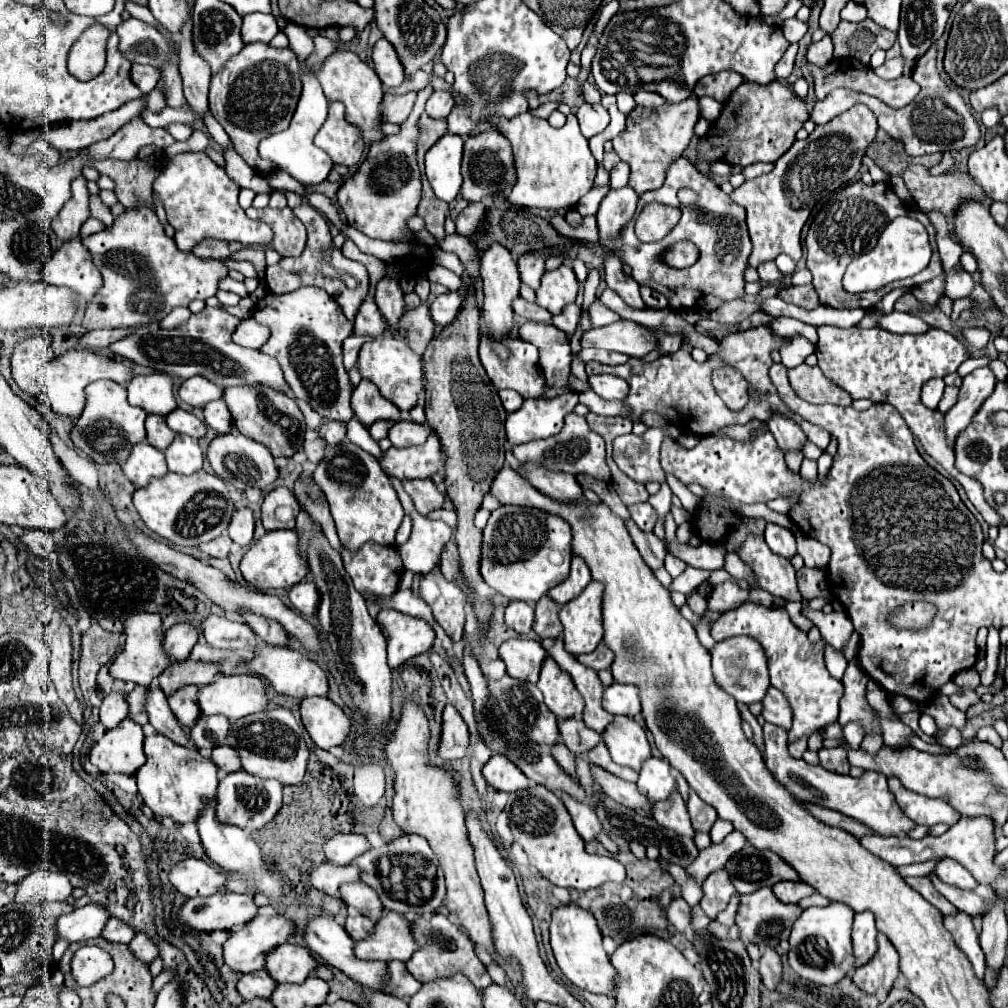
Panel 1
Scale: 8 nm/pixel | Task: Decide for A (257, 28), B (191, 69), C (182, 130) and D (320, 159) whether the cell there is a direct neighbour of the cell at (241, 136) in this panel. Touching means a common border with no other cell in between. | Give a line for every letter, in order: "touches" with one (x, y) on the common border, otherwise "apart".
A: touches (257, 41)
B: touches (208, 95)
C: apart
D: touches (284, 129)

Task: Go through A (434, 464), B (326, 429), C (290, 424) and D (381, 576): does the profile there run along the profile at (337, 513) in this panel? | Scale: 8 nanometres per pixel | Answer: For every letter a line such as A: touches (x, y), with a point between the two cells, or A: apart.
A: touches (382, 469)
B: touches (336, 444)
C: apart
D: touches (366, 543)

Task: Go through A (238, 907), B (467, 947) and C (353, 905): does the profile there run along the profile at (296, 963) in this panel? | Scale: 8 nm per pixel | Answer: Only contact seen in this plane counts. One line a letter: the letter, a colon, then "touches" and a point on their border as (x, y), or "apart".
A: apart
B: apart
C: apart

